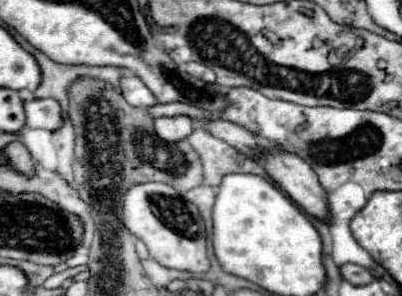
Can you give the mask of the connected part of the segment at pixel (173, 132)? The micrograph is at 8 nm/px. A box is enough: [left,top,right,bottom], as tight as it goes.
[155,116,193,142]

